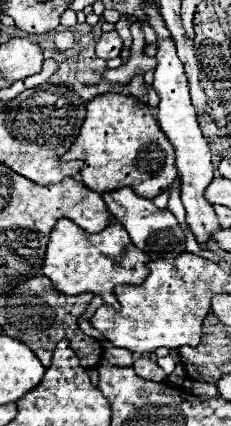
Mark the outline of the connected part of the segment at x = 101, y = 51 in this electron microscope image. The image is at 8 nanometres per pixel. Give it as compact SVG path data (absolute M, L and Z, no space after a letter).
M116 30L112 32L104 32L96 44L96 56L102 60L110 60L120 56L122 52L122 38L118 36Z

